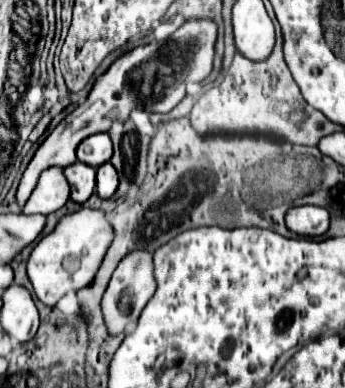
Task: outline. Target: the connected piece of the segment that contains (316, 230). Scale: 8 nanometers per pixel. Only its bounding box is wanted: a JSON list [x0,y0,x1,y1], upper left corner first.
[285,206,329,236]

